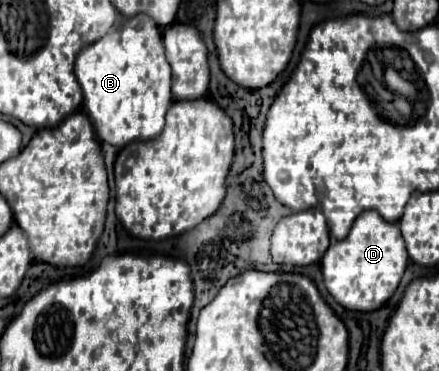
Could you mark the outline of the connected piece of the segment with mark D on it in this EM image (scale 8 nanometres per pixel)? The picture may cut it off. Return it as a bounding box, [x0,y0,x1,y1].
[322,210,408,312]

